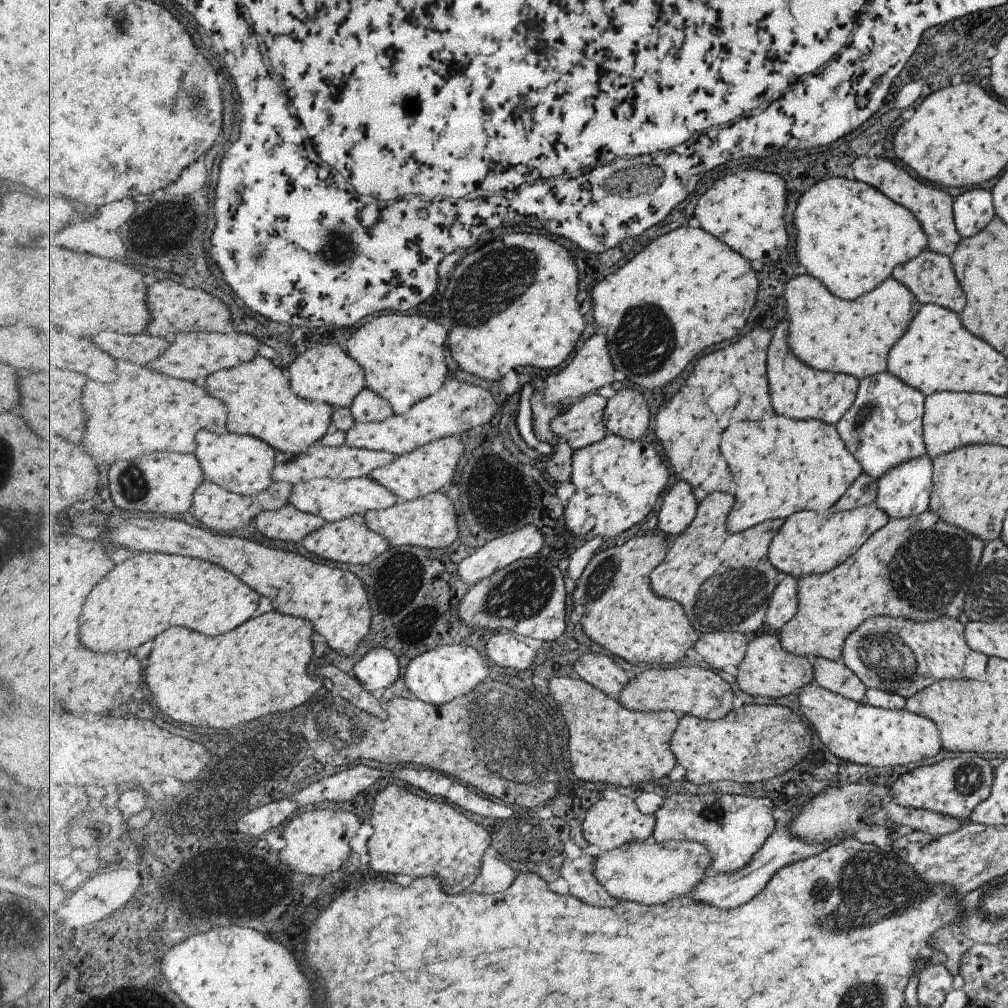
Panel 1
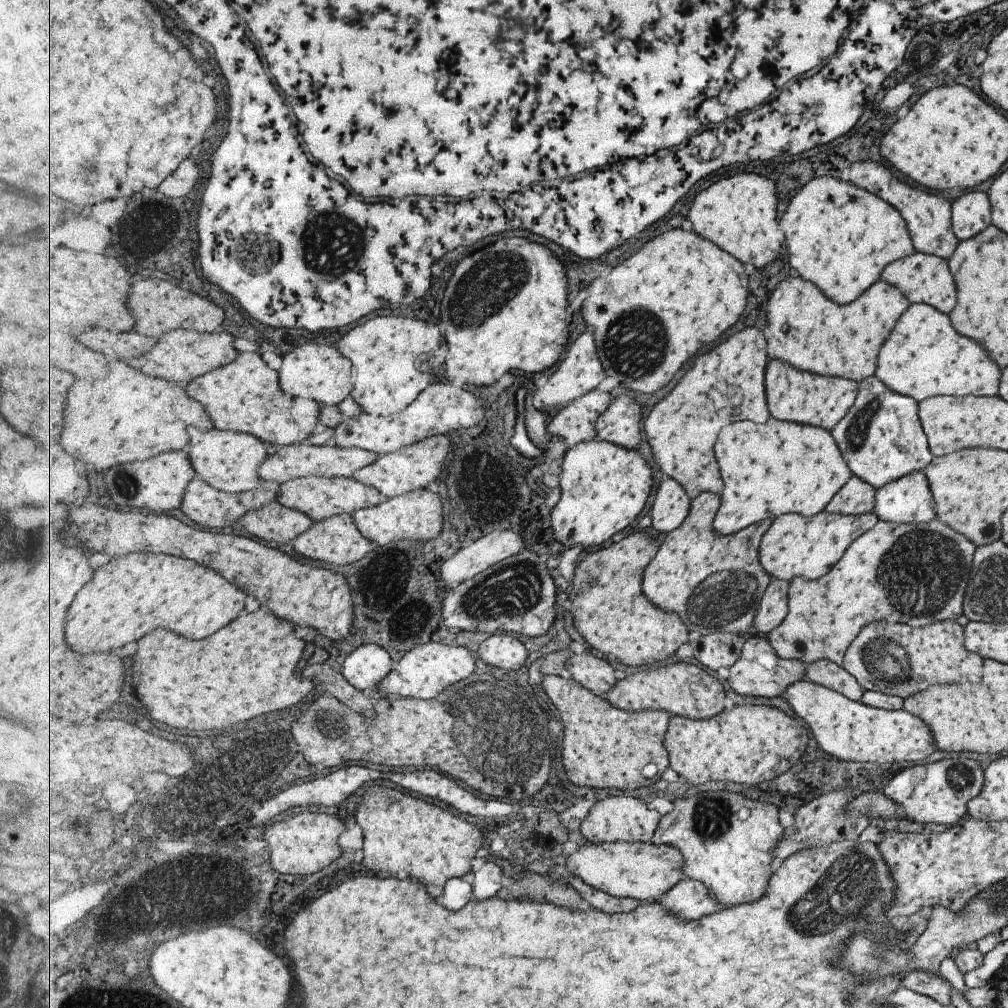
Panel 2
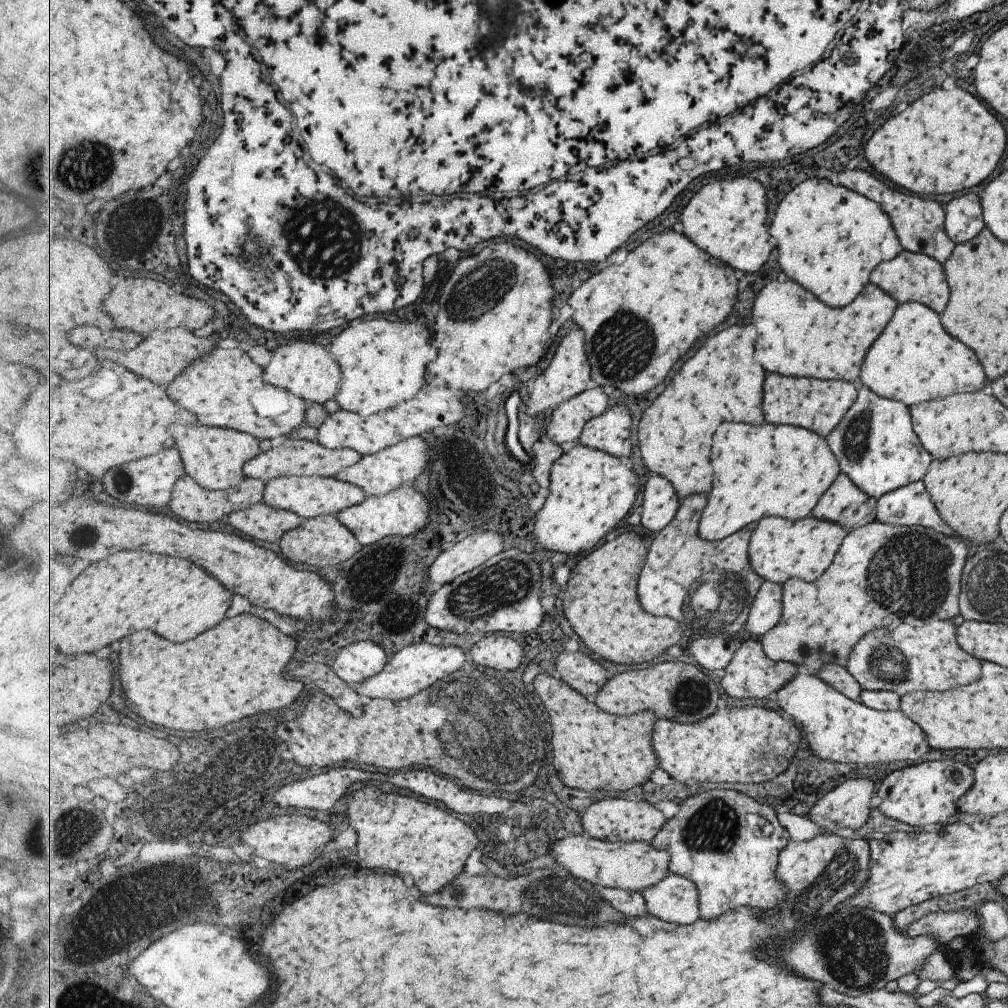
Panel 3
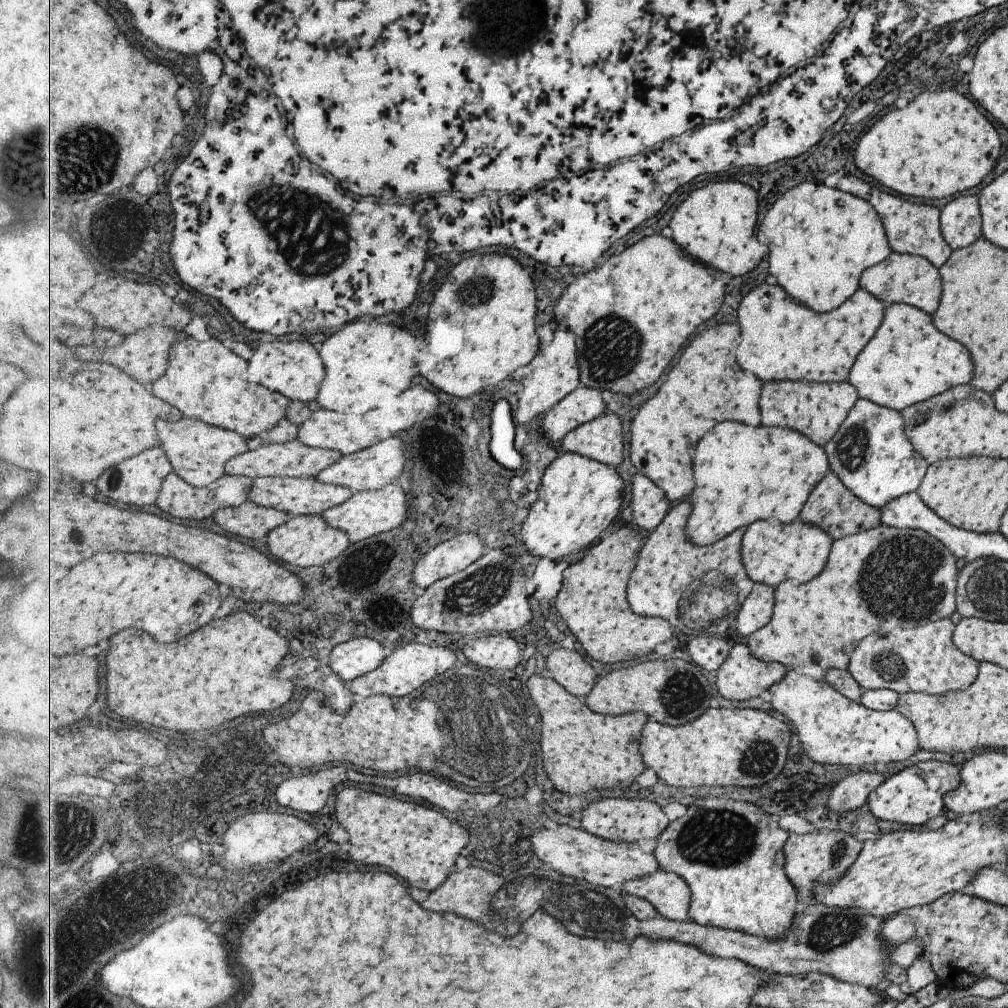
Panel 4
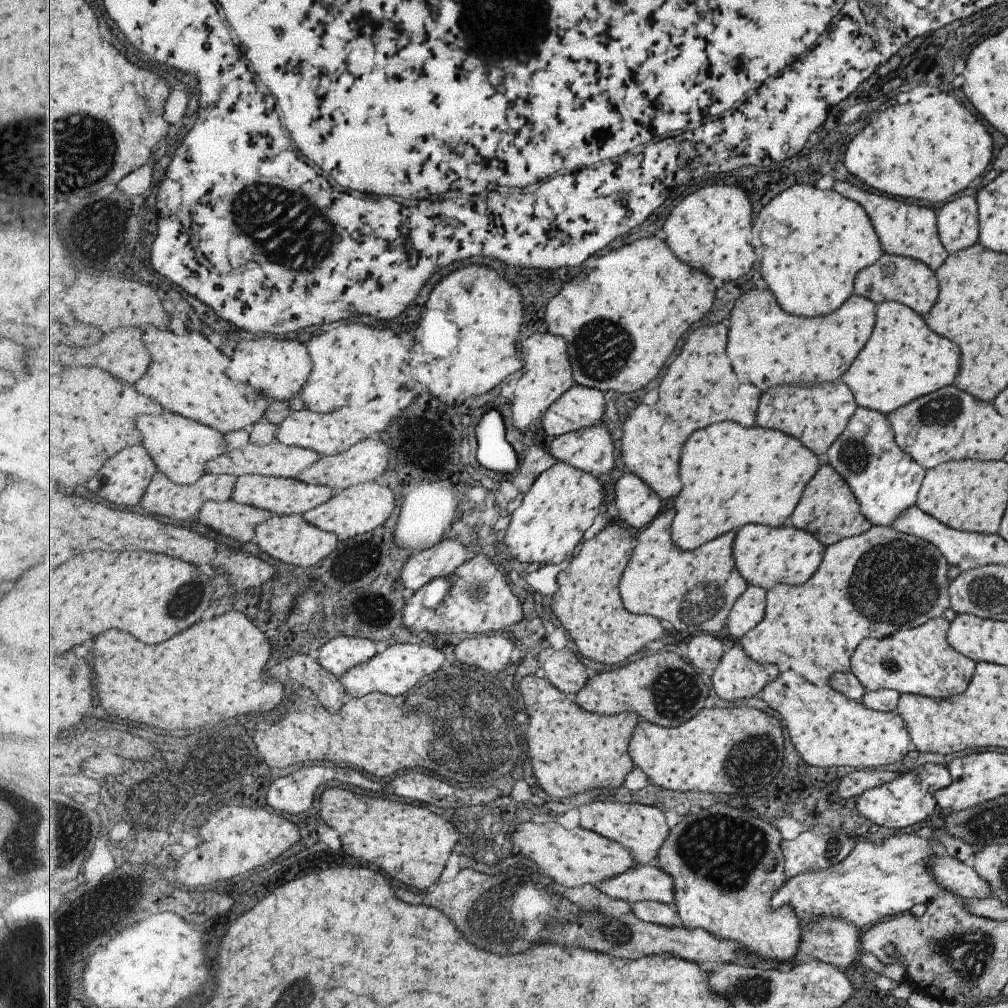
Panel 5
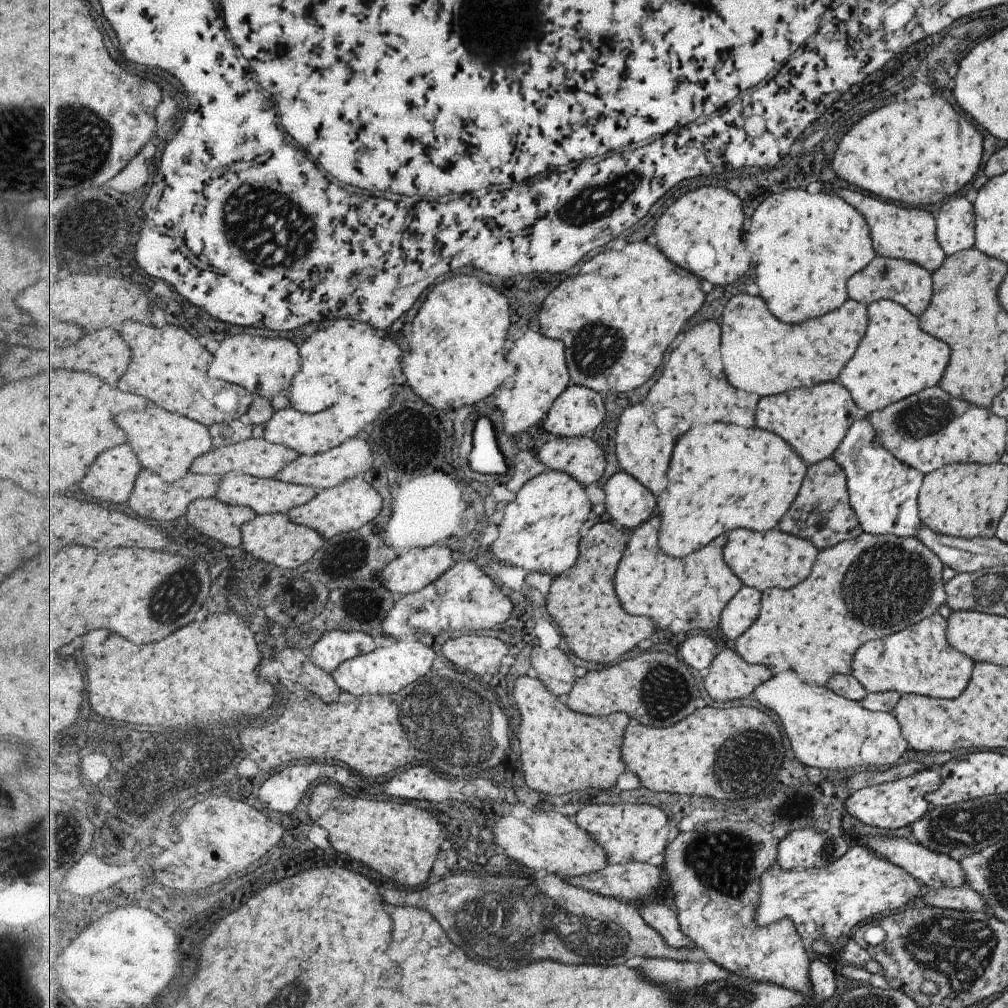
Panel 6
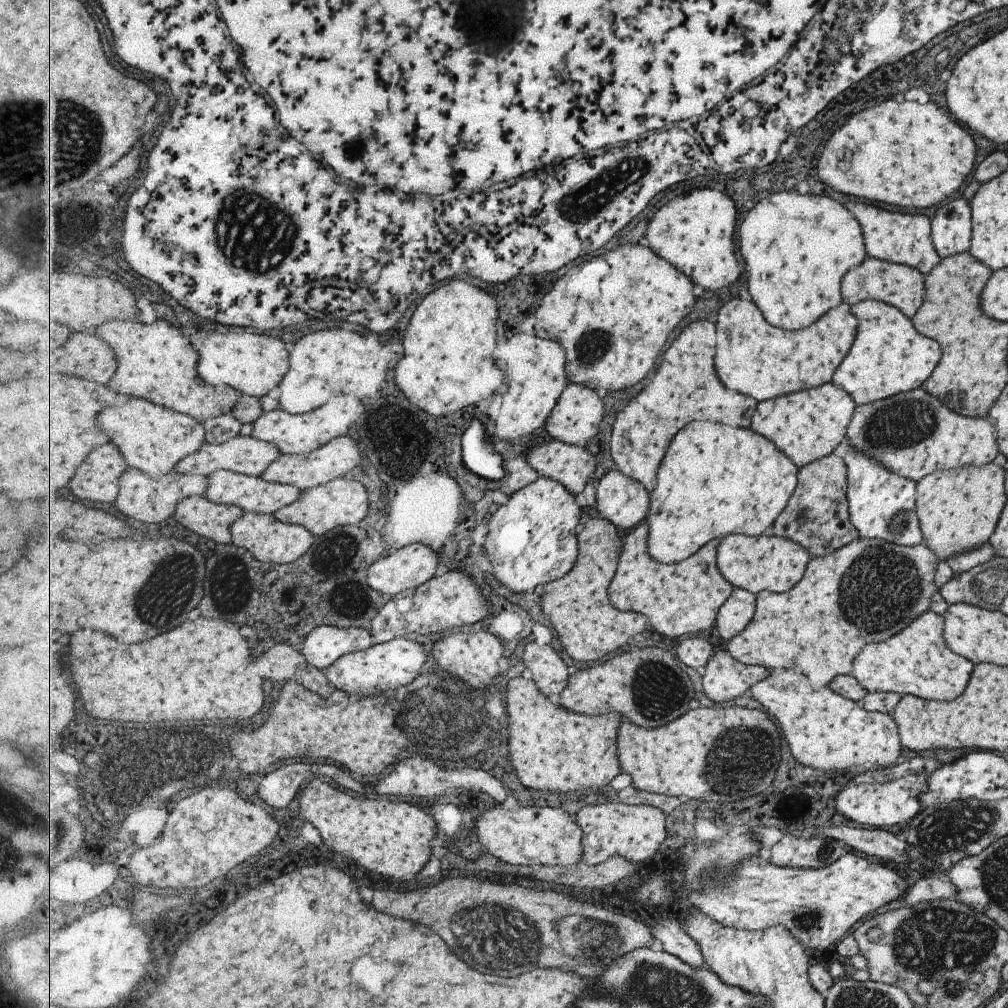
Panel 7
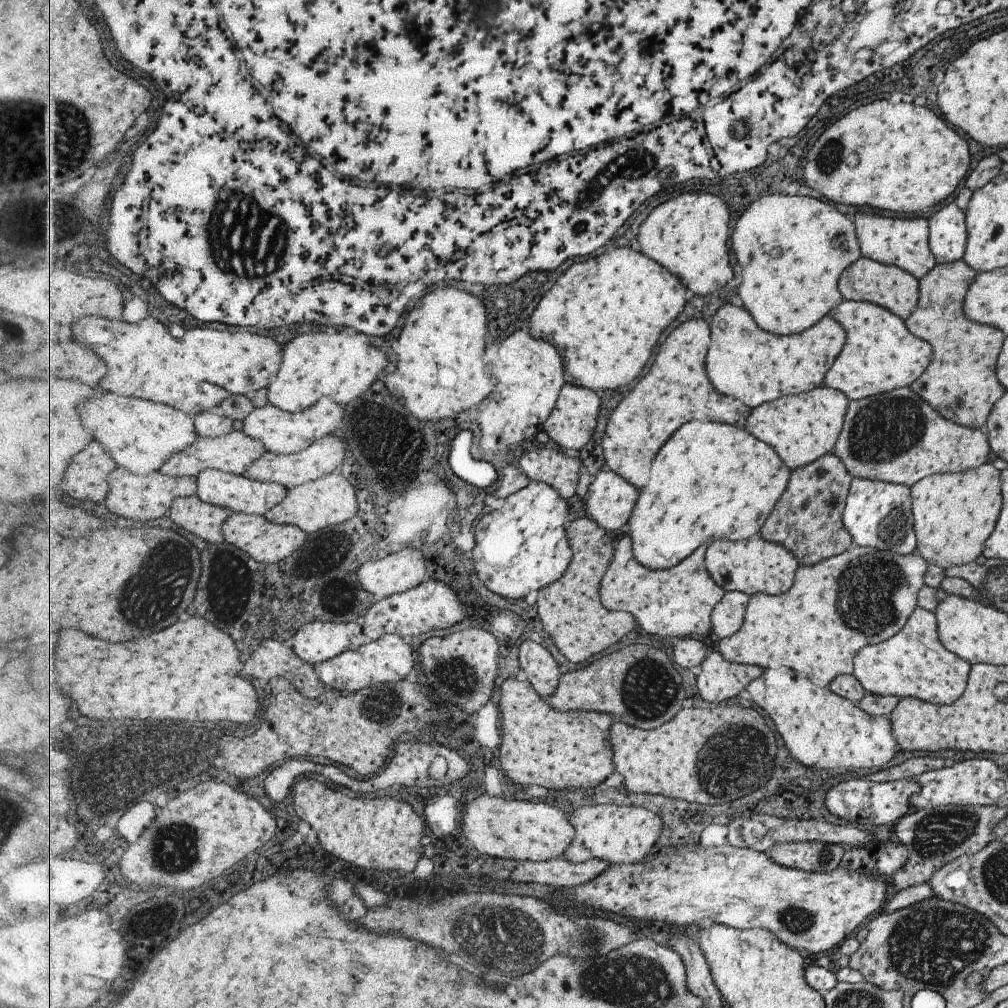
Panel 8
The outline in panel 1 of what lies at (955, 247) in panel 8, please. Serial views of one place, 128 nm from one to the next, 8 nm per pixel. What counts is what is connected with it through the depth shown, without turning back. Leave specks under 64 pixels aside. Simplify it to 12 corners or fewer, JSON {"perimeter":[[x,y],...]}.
{"perimeter":[[973,188],[952,199],[961,239],[994,217],[989,191]]}

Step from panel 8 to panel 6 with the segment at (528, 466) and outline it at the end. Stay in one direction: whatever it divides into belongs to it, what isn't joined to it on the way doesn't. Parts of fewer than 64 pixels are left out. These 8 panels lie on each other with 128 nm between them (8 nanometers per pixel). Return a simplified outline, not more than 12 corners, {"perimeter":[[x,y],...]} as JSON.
{"perimeter":[[591,435],[556,437],[537,458],[587,488],[607,468]]}

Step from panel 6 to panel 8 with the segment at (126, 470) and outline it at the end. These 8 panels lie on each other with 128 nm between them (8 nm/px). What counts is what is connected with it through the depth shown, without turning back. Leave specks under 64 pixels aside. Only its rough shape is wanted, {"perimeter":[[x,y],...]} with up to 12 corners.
{"perimeter":[[99,442],[71,462],[63,490],[104,503],[115,460]]}

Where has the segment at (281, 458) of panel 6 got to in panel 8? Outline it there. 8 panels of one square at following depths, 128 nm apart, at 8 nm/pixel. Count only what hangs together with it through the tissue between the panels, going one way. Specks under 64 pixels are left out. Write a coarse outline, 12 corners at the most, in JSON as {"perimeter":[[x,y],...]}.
{"perimeter":[[243,431],[199,437],[160,470],[192,477],[207,469],[245,475],[267,446]]}

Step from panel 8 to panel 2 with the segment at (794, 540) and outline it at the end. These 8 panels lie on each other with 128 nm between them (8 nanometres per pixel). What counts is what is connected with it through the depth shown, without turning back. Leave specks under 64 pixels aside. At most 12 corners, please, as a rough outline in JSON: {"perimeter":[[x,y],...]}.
{"perimeter":[[852,476],[824,511],[853,516],[871,512],[875,491]]}

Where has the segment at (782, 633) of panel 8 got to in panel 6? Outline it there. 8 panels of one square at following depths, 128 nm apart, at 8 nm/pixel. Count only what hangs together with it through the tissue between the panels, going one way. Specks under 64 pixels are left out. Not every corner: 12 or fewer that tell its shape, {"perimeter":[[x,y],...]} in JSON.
{"perimeter":[[913,536],[823,549],[762,591],[747,662],[824,686],[855,650],[937,613]]}

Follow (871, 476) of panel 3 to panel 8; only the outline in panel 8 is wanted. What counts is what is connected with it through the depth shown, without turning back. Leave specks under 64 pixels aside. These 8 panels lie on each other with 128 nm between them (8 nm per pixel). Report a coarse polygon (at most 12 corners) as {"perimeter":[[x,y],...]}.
{"perimeter":[[850,481],[842,523],[857,546],[916,548],[909,487]]}

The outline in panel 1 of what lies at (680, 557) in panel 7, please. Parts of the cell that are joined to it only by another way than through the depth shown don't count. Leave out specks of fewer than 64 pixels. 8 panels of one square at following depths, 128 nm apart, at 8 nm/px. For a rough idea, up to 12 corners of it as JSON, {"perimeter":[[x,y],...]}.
{"perimeter":[[835,426],[723,434],[729,532],[825,513],[862,474]]}

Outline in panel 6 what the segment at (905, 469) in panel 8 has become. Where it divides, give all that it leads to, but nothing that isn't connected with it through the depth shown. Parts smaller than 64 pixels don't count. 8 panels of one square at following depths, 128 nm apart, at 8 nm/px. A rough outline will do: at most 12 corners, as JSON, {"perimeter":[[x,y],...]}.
{"perimeter":[[937,386],[865,415],[922,475],[994,463],[1005,418]]}

